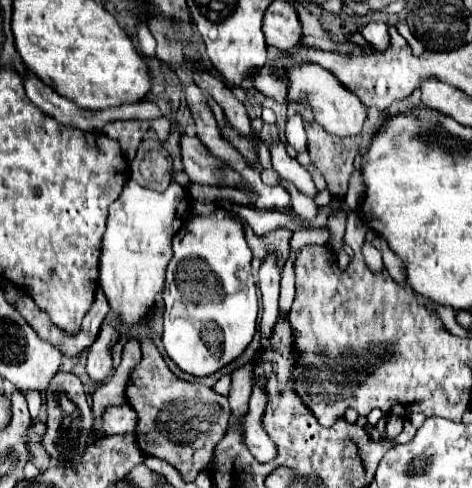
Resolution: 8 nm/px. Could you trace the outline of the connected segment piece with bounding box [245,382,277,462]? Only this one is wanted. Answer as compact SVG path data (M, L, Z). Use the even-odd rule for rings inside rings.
M255 382L249 400L249 410L245 416L245 442L253 458L257 458L259 462L271 462L277 456L275 442L269 438L261 422L265 406L267 406L267 390L261 382Z

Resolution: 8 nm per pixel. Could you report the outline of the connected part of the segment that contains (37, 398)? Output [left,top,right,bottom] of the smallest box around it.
[27,392,43,420]

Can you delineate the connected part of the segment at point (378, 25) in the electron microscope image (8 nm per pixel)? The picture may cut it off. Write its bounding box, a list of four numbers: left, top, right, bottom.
[361,22,389,50]

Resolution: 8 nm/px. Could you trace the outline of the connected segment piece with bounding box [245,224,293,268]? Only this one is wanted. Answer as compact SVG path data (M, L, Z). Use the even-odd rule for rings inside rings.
M245 224L245 230L247 230L247 242L255 254L255 258L265 258L265 256L273 256L277 258L277 266L283 268L289 254L291 254L291 246L289 246L289 240L293 236L293 232L289 228L277 228L277 230L271 230L267 234L263 234L261 238L257 238L251 228Z

